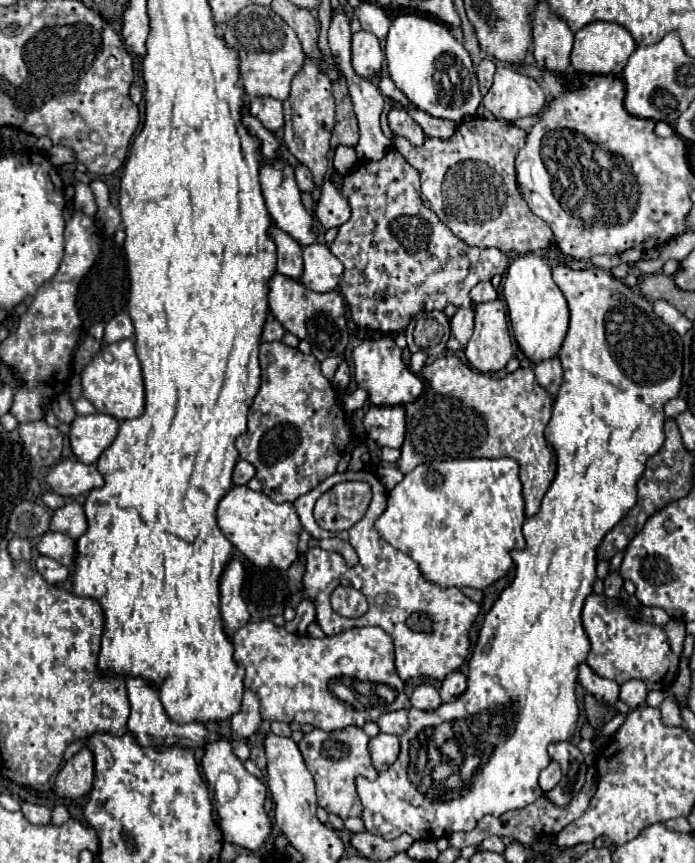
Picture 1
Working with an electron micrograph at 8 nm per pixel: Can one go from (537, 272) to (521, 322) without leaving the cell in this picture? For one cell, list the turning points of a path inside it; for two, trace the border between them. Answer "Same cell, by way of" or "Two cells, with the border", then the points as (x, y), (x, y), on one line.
Same cell, by way of (534, 303)

